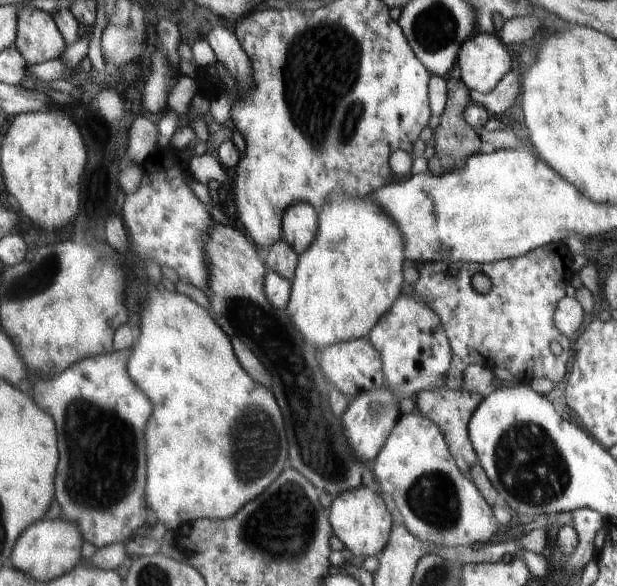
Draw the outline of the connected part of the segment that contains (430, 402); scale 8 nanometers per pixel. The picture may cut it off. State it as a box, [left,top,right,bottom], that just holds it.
[415,388,483,471]

